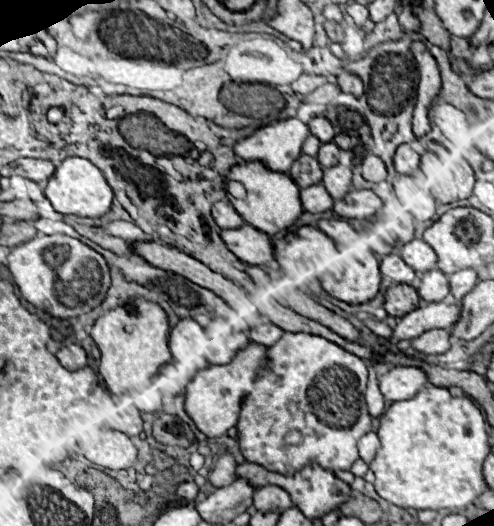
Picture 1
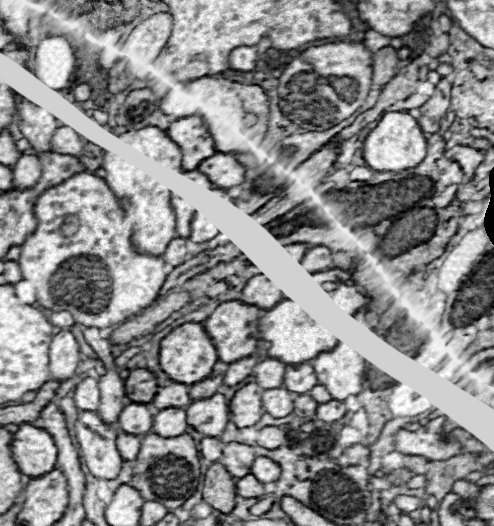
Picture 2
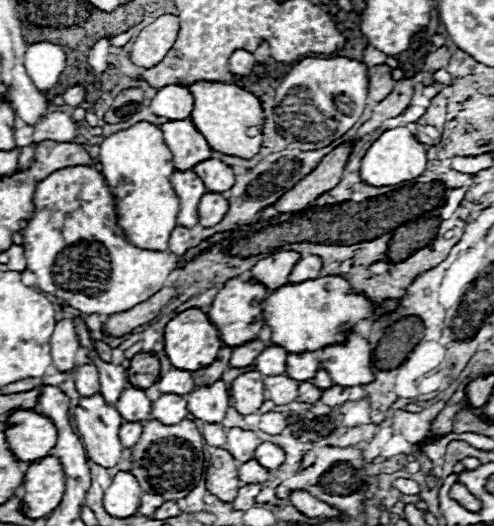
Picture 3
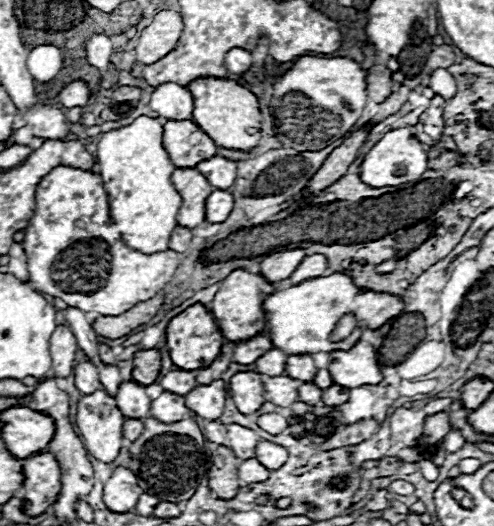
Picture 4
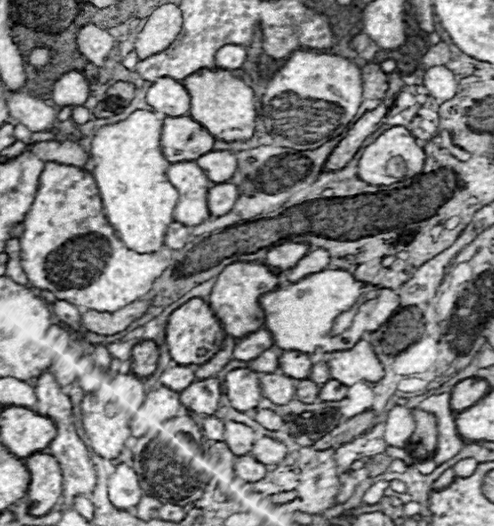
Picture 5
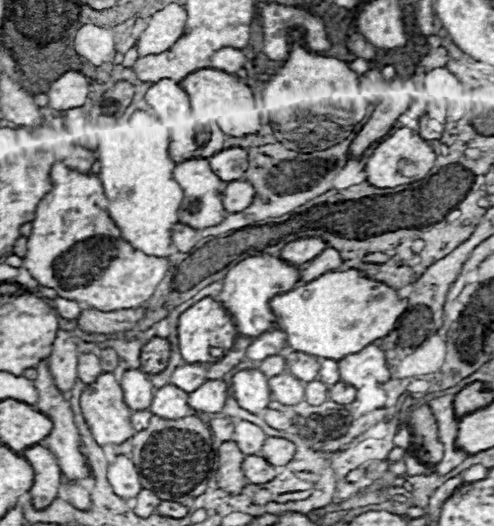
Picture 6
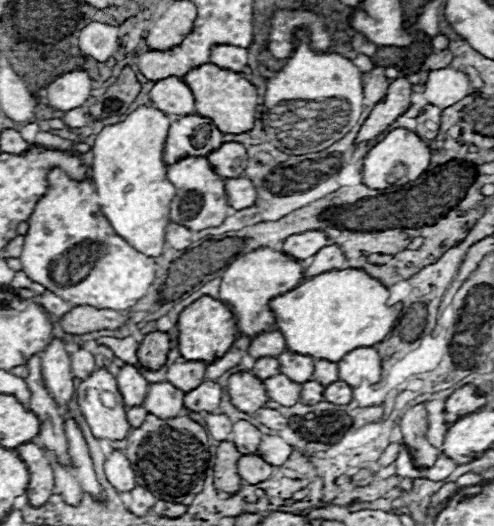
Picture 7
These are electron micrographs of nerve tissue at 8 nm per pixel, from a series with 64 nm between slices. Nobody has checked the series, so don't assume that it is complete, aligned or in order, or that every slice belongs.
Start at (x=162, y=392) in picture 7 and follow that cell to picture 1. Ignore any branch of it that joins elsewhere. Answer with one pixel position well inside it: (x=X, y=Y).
(x=417, y=252)

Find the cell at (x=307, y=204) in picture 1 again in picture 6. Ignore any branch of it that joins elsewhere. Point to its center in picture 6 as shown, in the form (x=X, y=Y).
(x=274, y=365)

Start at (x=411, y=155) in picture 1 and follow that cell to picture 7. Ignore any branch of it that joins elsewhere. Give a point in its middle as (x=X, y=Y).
(x=273, y=449)

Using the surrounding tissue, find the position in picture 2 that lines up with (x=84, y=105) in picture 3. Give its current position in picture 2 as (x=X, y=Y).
(x=92, y=102)

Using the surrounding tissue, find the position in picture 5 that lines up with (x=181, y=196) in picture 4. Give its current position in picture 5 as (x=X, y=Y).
(x=177, y=193)

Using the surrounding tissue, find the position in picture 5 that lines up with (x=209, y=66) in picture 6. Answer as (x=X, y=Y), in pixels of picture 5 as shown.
(x=209, y=62)

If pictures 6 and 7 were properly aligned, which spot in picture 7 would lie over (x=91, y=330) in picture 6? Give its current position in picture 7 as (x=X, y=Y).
(x=87, y=331)

